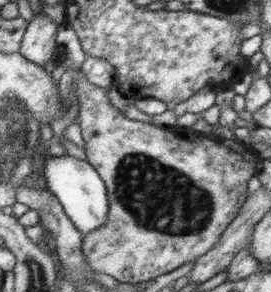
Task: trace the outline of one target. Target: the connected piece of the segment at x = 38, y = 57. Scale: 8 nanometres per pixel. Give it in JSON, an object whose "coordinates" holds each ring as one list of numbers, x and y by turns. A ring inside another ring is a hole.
{"coordinates":[[34,16,28,23,20,53,37,66,44,67,50,62,54,52,54,36,56,26,48,20,48,16]]}

